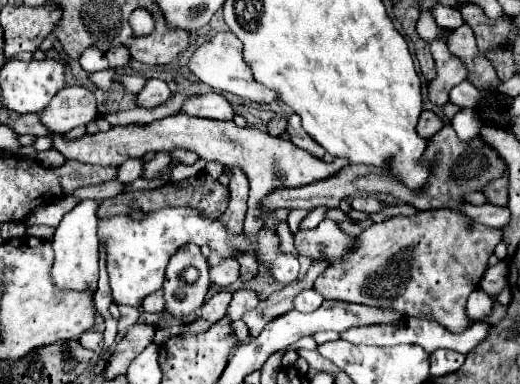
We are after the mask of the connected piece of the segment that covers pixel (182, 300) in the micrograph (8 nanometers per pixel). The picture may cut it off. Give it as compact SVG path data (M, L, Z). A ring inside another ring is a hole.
M187 243L171 257L167 265L167 277L165 277L165 301L167 311L175 317L187 317L195 309L199 309L205 302L207 289L209 289L209 275L207 275L207 261L201 253L201 247L195 243ZM187 269L197 269L197 279L187 281L185 273Z

